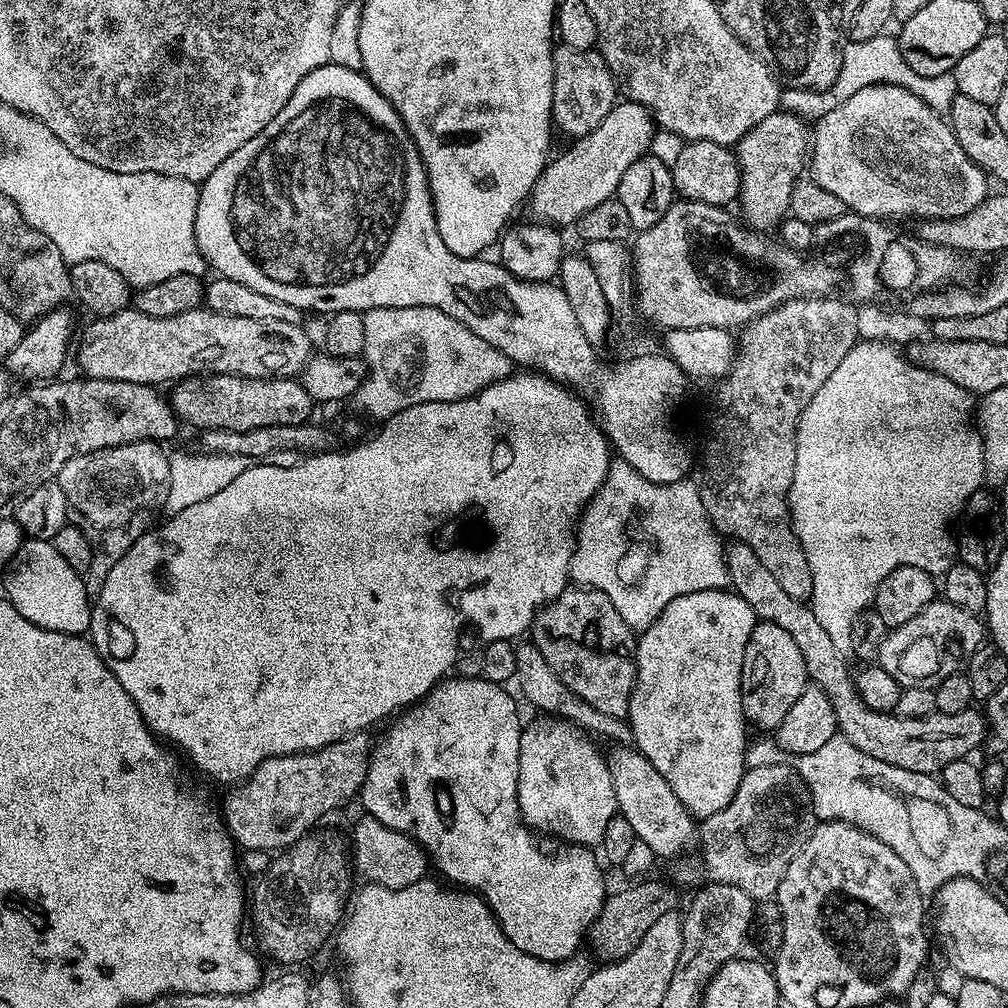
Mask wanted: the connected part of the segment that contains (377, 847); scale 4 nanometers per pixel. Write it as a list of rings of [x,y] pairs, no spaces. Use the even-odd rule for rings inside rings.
[[[368,814],[365,820],[357,822],[356,829],[352,832],[352,840],[350,836],[350,844],[354,849],[355,871],[359,875],[361,872],[365,876],[363,878],[365,881],[381,884],[393,890],[423,881],[424,871],[430,868],[429,853],[425,851],[419,840],[407,832],[388,828],[372,814]]]

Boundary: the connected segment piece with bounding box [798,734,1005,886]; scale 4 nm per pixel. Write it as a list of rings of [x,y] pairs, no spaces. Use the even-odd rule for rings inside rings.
[[[832,736],[822,750],[799,757],[798,764],[799,775],[802,780],[804,775],[808,783],[807,795],[821,821],[841,820],[869,832],[886,842],[912,872],[928,872],[928,880],[933,886],[958,876],[983,877],[990,857],[1003,845],[1000,843],[1004,840],[1005,829],[993,817],[992,821],[983,816],[985,813],[979,808],[962,806],[962,802],[947,795],[937,804],[920,796],[908,796],[903,800],[892,789],[902,787],[906,780],[901,768],[870,758],[870,754],[862,754],[862,750],[845,736]]]

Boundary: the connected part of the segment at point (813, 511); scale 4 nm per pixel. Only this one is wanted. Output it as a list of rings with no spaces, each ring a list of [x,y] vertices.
[[[861,339],[850,350],[850,354],[846,354],[846,358],[842,358],[842,362],[838,362],[838,366],[834,370],[834,374],[830,374],[830,378],[826,378],[826,382],[822,382],[822,386],[818,386],[818,394],[814,394],[814,398],[810,398],[810,402],[806,406],[806,410],[802,410],[802,418],[798,422],[798,430],[796,431],[796,461],[794,462],[794,482],[792,483],[792,495],[790,497],[790,507],[792,510],[792,525],[796,530],[797,536],[805,545],[810,546],[810,563],[812,566],[812,595],[810,597],[810,607],[814,618],[818,618],[818,622],[822,622],[822,630],[826,630],[826,634],[830,634],[834,644],[838,646],[838,650],[845,654],[851,653],[854,648],[854,629],[857,627],[858,621],[864,615],[868,604],[877,599],[880,591],[880,585],[889,579],[897,570],[905,566],[922,566],[927,572],[935,573],[936,568],[944,570],[949,567],[952,555],[956,552],[956,540],[952,537],[952,523],[960,516],[960,511],[965,507],[969,507],[970,501],[975,496],[976,491],[985,483],[984,474],[984,437],[978,427],[977,421],[974,419],[974,408],[972,412],[973,393],[967,392],[962,386],[958,386],[958,382],[950,382],[950,378],[946,378],[942,374],[932,372],[928,368],[923,368],[920,364],[913,362],[897,345],[891,342],[880,340]]]

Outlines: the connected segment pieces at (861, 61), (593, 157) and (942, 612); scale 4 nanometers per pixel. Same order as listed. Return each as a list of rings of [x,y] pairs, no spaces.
[[[881,34],[869,40],[853,40],[845,43],[842,48],[844,61],[840,67],[840,74],[836,83],[823,91],[814,88],[789,88],[785,87],[780,93],[780,108],[785,112],[792,112],[795,116],[805,118],[819,118],[825,116],[834,106],[846,102],[846,98],[854,98],[858,90],[875,84],[896,84],[913,92],[922,102],[932,109],[933,113],[947,113],[951,109],[954,98],[958,95],[956,90],[956,77],[952,72],[927,76],[918,74],[918,70],[910,70],[906,66],[906,58],[902,58],[899,43],[892,40],[888,34]]]
[[[628,98],[612,105],[610,114],[602,118],[595,130],[579,137],[569,152],[561,154],[557,160],[549,159],[544,165],[544,172],[536,179],[530,193],[533,217],[556,226],[575,225],[582,214],[594,210],[598,202],[613,199],[622,174],[634,166],[638,158],[649,151],[652,135],[658,131],[654,116],[649,109],[643,108],[635,100]]]
[[[937,598],[914,614],[914,618],[902,622],[885,635],[878,649],[878,664],[901,681],[916,686],[935,686],[950,674],[961,671],[985,640],[986,628],[977,613]]]

